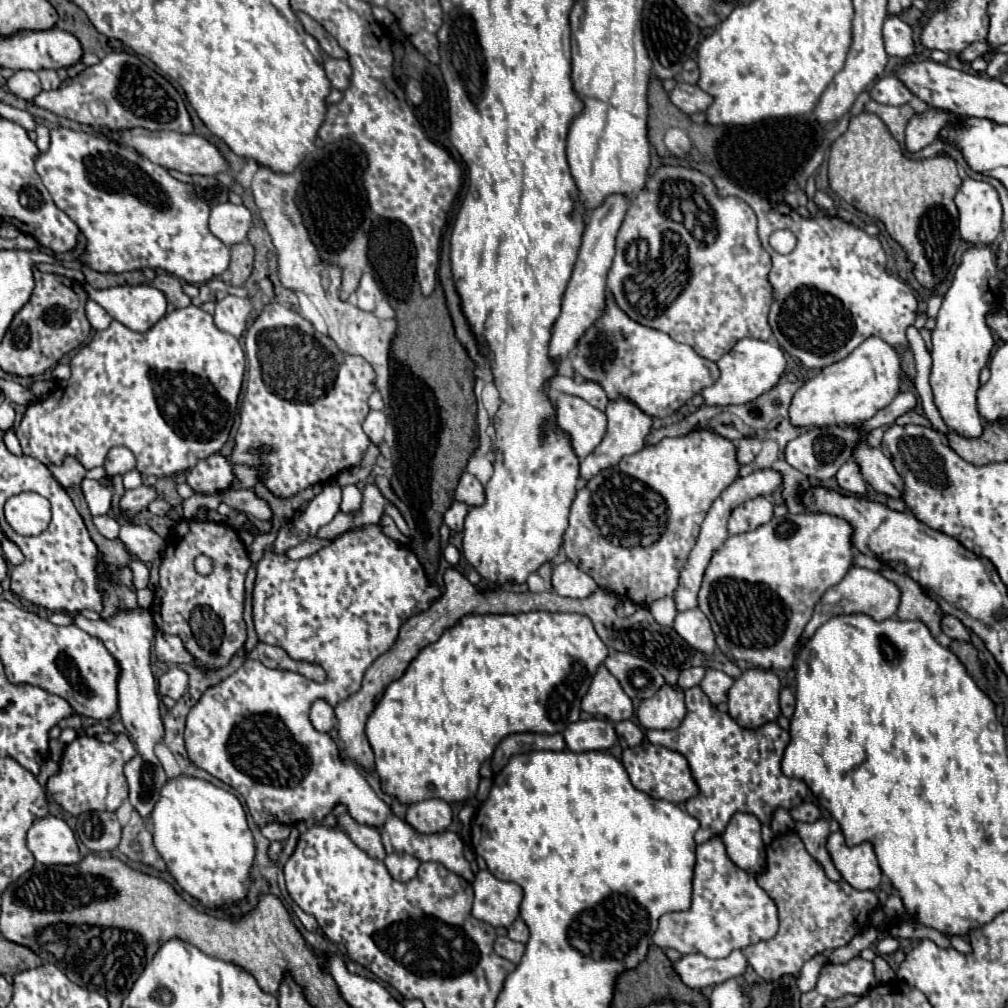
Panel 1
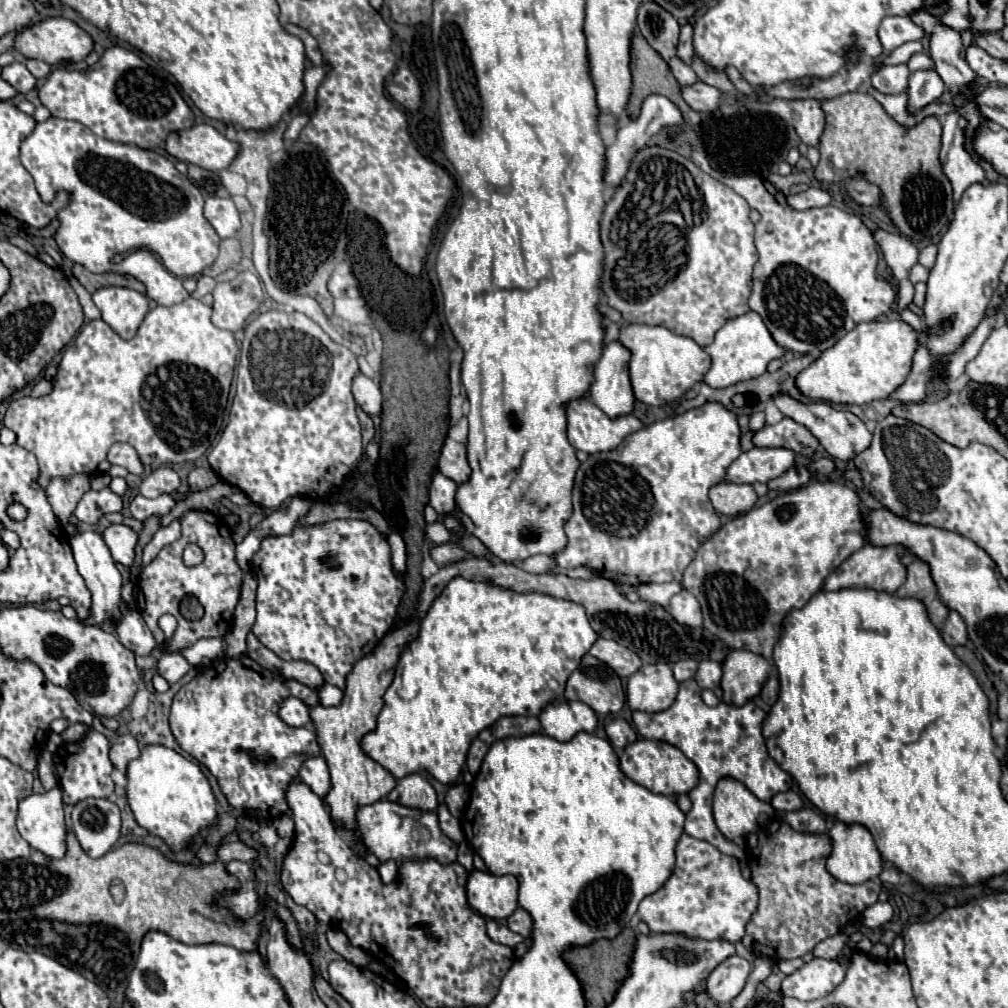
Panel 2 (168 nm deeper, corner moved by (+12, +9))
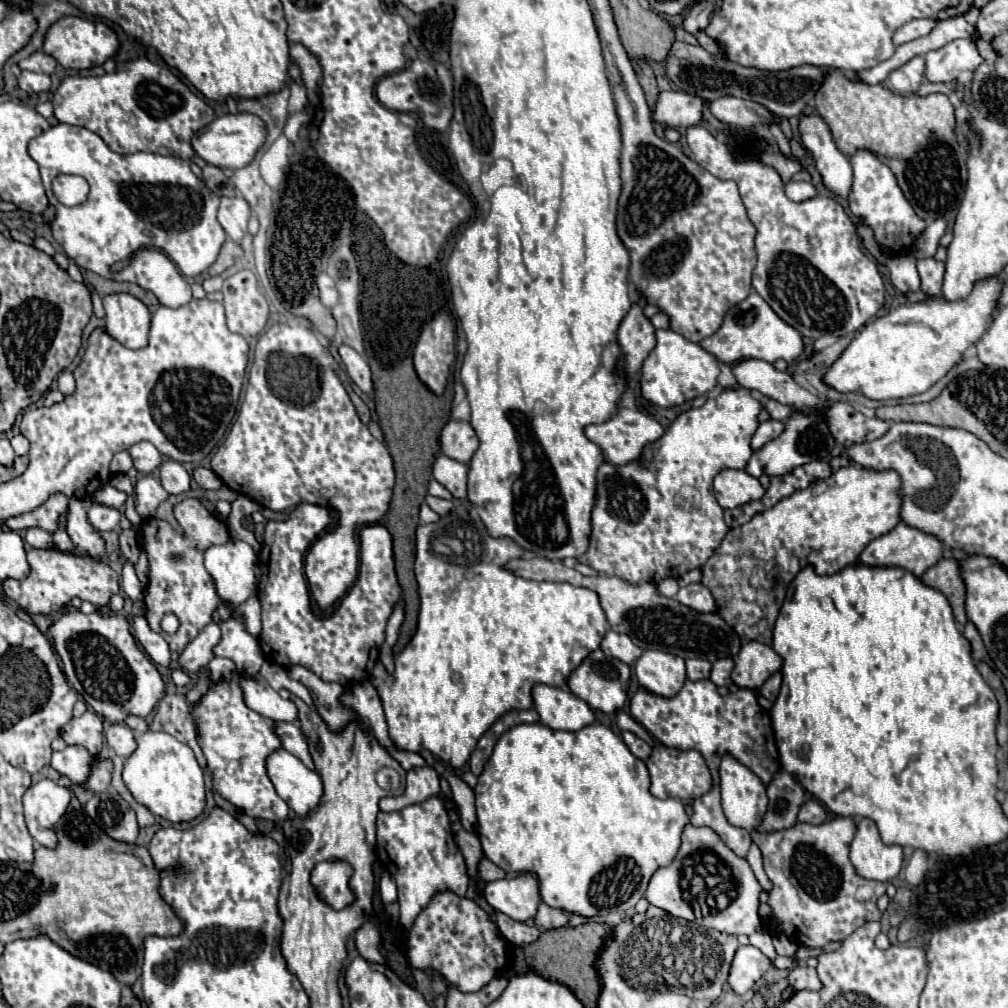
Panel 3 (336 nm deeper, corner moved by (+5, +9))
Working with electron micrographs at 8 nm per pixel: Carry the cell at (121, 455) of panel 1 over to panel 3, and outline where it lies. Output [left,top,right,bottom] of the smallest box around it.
[127,441,163,475]

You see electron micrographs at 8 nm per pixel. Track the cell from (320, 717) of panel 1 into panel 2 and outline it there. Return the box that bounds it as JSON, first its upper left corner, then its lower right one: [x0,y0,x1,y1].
[278,697,310,727]

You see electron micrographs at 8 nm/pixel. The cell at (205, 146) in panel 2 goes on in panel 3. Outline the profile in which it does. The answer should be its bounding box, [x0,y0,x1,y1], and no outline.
[191,113,265,169]

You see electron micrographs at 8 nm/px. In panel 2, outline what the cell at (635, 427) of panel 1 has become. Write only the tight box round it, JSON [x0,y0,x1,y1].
[590,341,634,417]

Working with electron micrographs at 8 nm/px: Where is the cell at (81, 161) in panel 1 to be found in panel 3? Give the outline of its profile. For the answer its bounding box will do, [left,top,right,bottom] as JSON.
[29,123,227,277]

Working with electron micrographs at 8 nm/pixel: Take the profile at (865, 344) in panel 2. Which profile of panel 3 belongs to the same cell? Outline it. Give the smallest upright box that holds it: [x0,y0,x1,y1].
[823,277,1001,399]

